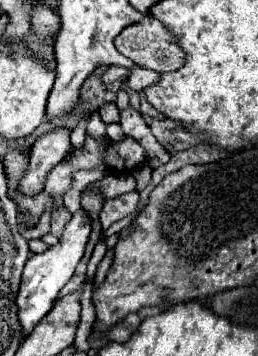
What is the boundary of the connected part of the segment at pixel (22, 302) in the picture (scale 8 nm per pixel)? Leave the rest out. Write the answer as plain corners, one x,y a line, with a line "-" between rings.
80,208
78,212
72,214
70,222
66,224
60,242
54,248
48,248
42,254
32,254
30,260
24,266
24,274
22,274
22,284
20,284
20,292
16,298
18,304
18,314
20,314
20,324
24,328
24,334
30,334
32,328
50,312
50,308
54,306
54,300
58,296
58,292
62,290
62,286
72,278
74,268
78,266
78,262
84,256
84,248
86,242
90,238
92,232
92,218

